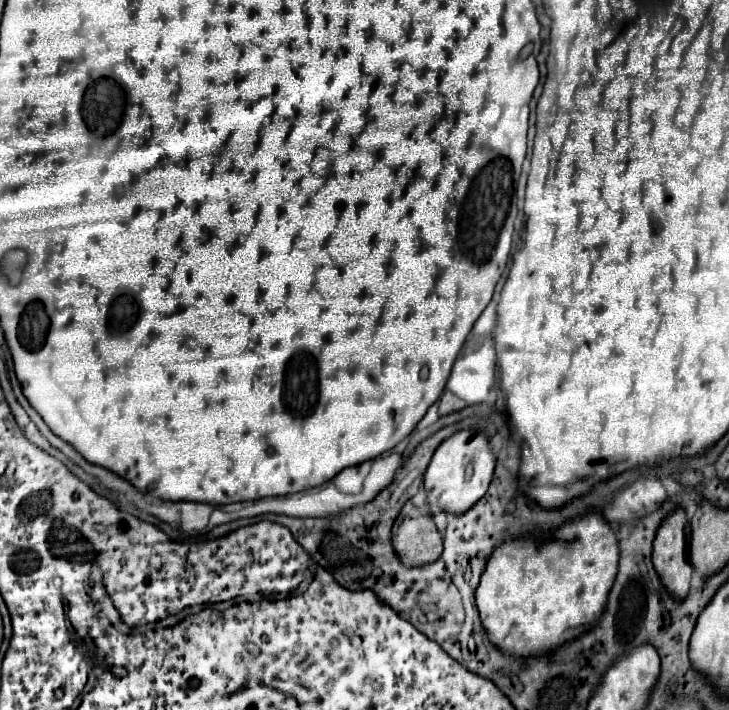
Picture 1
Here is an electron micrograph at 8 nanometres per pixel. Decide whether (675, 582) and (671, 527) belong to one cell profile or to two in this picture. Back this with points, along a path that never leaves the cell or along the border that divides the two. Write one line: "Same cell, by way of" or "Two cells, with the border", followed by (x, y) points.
Same cell, by way of (679, 535)

